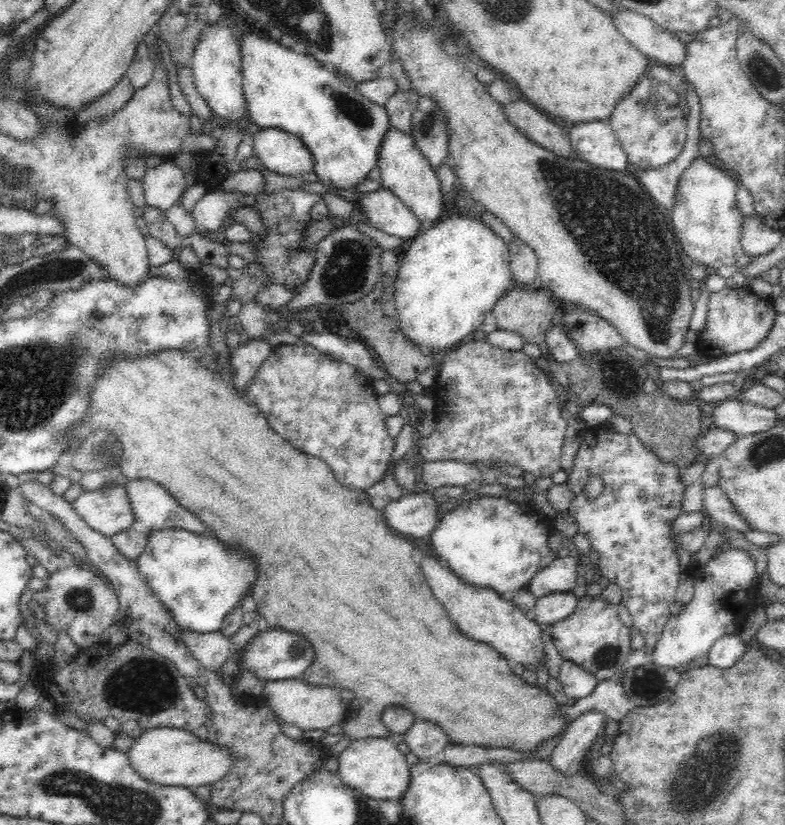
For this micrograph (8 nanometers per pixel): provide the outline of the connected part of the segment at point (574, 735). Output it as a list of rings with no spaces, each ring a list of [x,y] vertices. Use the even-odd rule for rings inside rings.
[[[590,710],[584,718],[573,720],[565,730],[556,752],[550,756],[550,765],[566,776],[573,776],[590,753],[594,738],[604,732],[606,716],[599,710]]]

